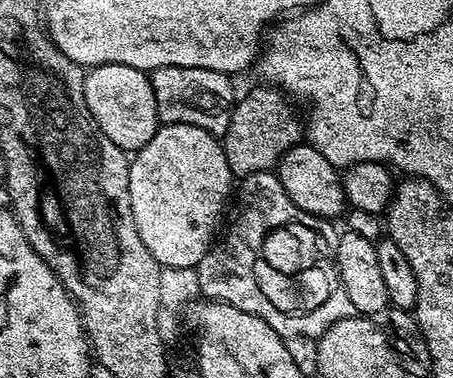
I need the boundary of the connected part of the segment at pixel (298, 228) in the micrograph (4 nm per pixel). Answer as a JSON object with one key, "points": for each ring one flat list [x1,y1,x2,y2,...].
{"points":[[275,171,243,177,234,192,234,208,235,204,236,217,233,218,232,225,231,220,227,225,228,233,226,228,222,239,213,244,211,250,195,267,201,297,221,300,223,304,229,304,238,310,246,310,246,314,262,318,262,322,269,324,279,336,285,338,318,338,326,329,334,326,334,322,357,315,354,302,346,298,346,290,336,269,334,245,338,232,337,229,332,229,332,220,311,216,306,214,306,210,294,206,294,202,290,202,290,194,286,194]]}

